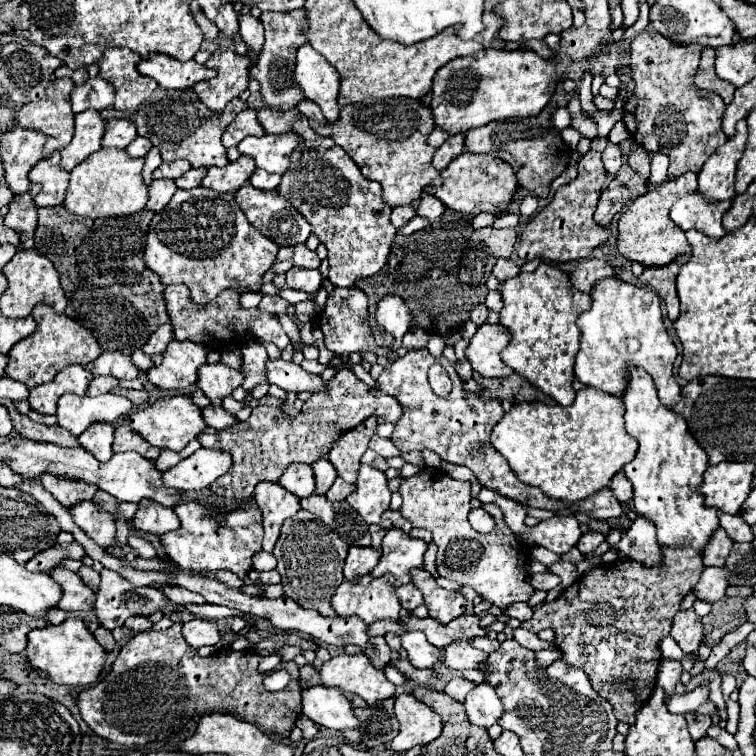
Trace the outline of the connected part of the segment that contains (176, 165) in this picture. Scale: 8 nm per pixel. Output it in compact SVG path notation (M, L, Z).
M173 160L173 162L163 162L155 172L153 178L171 178L177 180L183 176L187 170L191 170L191 164L187 160Z

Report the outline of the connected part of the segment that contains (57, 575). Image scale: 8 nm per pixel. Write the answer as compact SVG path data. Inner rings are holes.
M55 566L53 572L49 572L49 576L53 576L53 580L63 590L63 596L57 602L59 610L73 612L73 610L91 610L93 608L95 594L91 592L89 586L83 584L83 580L75 572L71 572L63 566Z

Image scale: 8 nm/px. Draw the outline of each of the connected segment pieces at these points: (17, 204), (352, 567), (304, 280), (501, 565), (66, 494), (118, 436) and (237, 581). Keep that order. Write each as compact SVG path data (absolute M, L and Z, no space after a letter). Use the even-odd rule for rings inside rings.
M33 186L29 192L15 196L9 204L9 212L5 214L5 226L15 230L21 236L25 248L33 246L33 234L37 228L37 206L33 204L35 194L41 186Z
M351 546L349 554L345 558L345 578L353 580L357 574L369 574L371 568L379 562L381 552L373 546L369 548L361 548L361 546Z
M293 266L285 272L286 284L289 288L299 288L305 292L315 292L321 286L321 272Z
M427 468L411 478L405 478L401 484L401 496L403 496L403 506L401 514L417 528L427 528L433 534L433 542L439 546L437 550L437 572L449 580L455 580L459 584L471 586L477 594L481 594L483 600L489 600L491 604L499 606L505 610L513 602L527 602L533 596L533 588L527 582L527 568L525 568L525 554L509 542L509 526L503 522L503 514L497 504L483 504L483 510L493 516L495 520L495 530L489 534L479 534L477 530L471 528L467 514L471 510L471 482L461 482L453 480L447 474L443 474L439 468Z
M51 472L41 474L41 482L43 482L45 490L51 492L55 496L55 500L59 500L67 508L81 500L91 500L93 494L97 492L95 484L87 484L83 480L73 480L73 478L53 476Z
M121 424L121 426L115 428L113 452L127 452L127 450L139 452L143 458L149 458L149 460L157 460L157 456L161 454L159 448L147 444L147 440L141 438L141 436L131 428L131 426Z
M225 570L211 571L204 573L204 575L208 578L217 578L219 581L227 584L232 588L240 589L244 585L243 580L230 571Z

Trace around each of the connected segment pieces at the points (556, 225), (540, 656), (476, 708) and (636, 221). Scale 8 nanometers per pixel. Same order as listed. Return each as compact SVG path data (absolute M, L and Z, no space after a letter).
M607 138L593 140L591 150L577 164L577 178L561 186L553 200L537 214L531 216L527 226L521 232L521 242L517 254L523 260L551 260L551 262L575 262L591 258L593 250L611 238L611 226L601 226L593 220L593 212L599 200L599 194L605 186L607 172L601 164L601 152L605 150Z
M541 650L541 652L535 652L535 656L537 656L537 664L549 666L553 660L561 658L561 652L559 650Z
M489 684L475 686L465 698L465 716L473 726L489 728L501 716L501 700Z
M687 172L683 176L671 178L667 182L663 182L659 188L649 190L643 196L637 196L627 210L621 214L619 224L617 224L617 248L619 252L629 258L631 262L639 262L643 266L663 266L673 262L677 256L681 254L689 254L689 242L685 240L685 234L681 228L677 228L673 224L673 220L669 218L669 210L675 204L675 200L679 200L681 196L695 192L697 190L697 174Z

